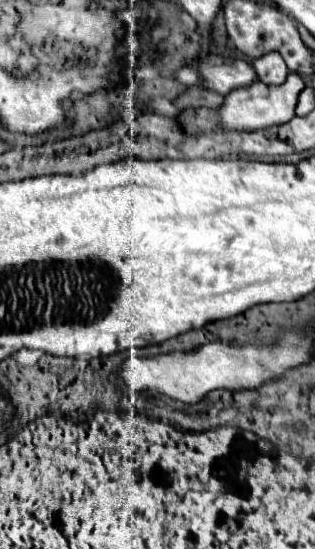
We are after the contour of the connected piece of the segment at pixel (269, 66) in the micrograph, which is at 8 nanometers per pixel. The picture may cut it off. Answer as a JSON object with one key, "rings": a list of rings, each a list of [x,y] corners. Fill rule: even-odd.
{"rings":[[[270,52],[262,58],[256,58],[254,60],[254,70],[258,74],[258,80],[264,82],[266,86],[284,84],[286,78],[288,78],[288,66],[278,52]]]}

